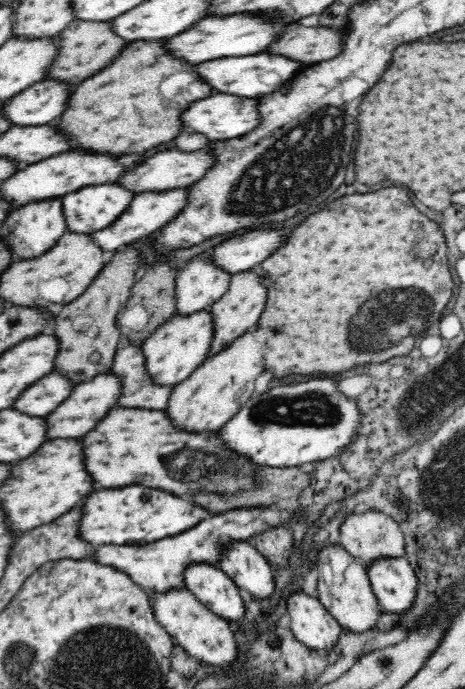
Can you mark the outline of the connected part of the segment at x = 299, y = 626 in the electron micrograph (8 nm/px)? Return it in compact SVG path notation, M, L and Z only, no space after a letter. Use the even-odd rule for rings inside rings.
M302 590L288 597L286 612L293 635L310 649L324 652L332 648L343 631L319 597L309 596Z

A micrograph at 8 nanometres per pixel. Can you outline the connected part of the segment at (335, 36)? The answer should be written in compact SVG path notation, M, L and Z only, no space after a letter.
M298 23L286 25L269 44L268 52L285 56L304 64L319 63L339 55L343 47L344 30L304 27Z

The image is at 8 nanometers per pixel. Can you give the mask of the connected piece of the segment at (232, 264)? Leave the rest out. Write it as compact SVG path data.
M260 230L230 238L213 248L211 260L230 275L250 270L254 264L266 260L280 242L288 236L288 230Z

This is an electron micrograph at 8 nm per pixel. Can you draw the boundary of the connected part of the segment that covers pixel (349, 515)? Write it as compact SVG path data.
M351 509L346 511L343 523L339 528L339 544L366 566L380 558L405 556L405 538L398 523L388 514L376 511L376 509L362 512L355 512Z

